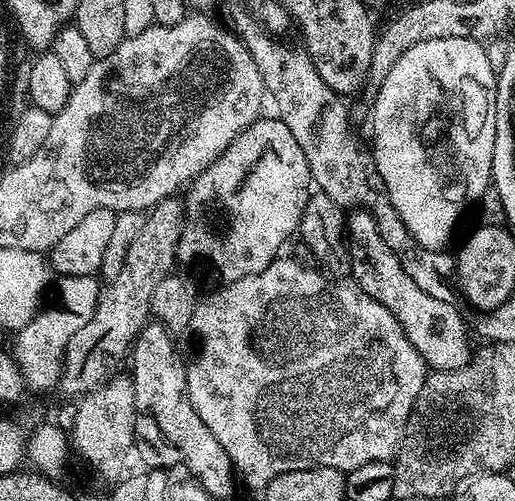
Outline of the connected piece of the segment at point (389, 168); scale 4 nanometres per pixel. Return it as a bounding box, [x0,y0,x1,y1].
[372,38,498,250]

